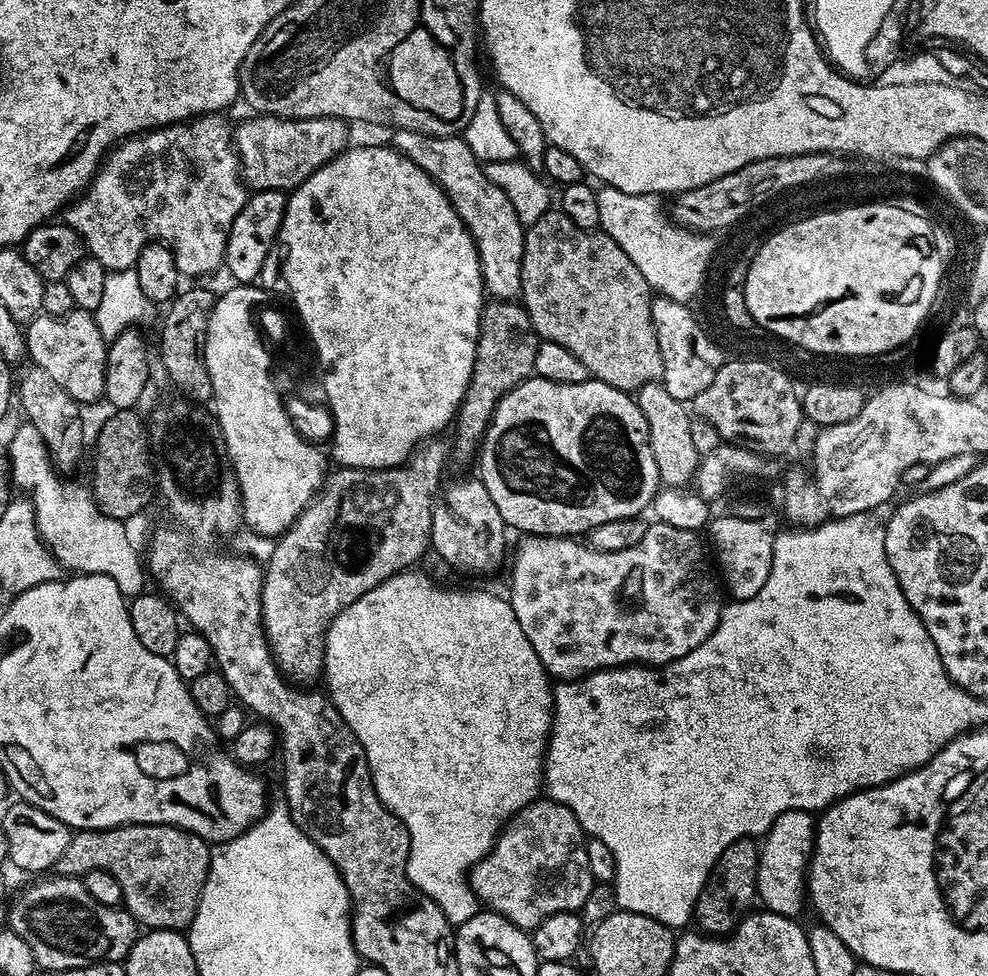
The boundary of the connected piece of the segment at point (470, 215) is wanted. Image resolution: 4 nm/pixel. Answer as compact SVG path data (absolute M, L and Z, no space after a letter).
M409 128L391 133L391 143L410 162L424 168L448 195L448 201L456 207L456 213L467 226L476 249L480 251L480 269L484 275L484 287L489 297L496 300L515 301L522 286L522 254L526 226L515 213L510 198L484 173L477 160L473 145L460 140L459 135L427 136Z

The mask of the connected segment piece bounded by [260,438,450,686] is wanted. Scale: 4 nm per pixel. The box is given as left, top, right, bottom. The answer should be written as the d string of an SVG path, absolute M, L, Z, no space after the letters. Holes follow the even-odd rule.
M444 438L429 439L396 468L337 467L340 469L327 477L326 487L319 497L321 508L316 508L315 503L307 504L300 517L276 540L274 554L264 568L260 601L264 637L268 639L268 648L276 659L276 665L289 681L300 686L311 685L308 684L311 680L319 681L324 670L324 635L339 612L358 602L358 598L374 590L374 586L413 567L413 563L429 551L433 508L438 503L438 493L442 488L440 479L444 476L444 463L450 460L449 441L440 439ZM351 527L374 530L372 544L348 549L352 544Z

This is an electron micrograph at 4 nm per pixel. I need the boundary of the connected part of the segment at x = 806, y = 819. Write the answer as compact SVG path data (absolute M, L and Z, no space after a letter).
M790 810L780 814L765 833L756 875L756 893L767 911L794 918L802 904L805 905L807 866L815 844L815 825L813 813Z

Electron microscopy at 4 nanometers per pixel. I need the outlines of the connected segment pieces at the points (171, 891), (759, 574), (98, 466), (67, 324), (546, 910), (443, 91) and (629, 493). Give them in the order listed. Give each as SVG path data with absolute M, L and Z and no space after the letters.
M123 824L117 828L90 828L80 830L58 858L54 872L57 876L82 878L90 870L106 870L118 878L124 895L123 907L136 919L137 925L148 930L184 930L192 923L198 910L202 890L206 886L208 867L212 861L209 841L190 832L183 832L169 824Z
M732 514L716 517L709 523L708 530L711 530L716 542L716 554L726 580L726 584L736 600L749 600L756 597L758 591L766 584L770 574L770 566L773 562L773 542L775 535L761 519L750 520L739 518Z
M136 410L111 413L113 416L101 426L96 436L96 457L92 460L96 473L92 476L90 488L100 511L125 522L131 521L131 516L138 515L151 502L152 492L154 496L158 488L158 472L152 469L150 432L146 420L138 413Z
M74 310L65 316L41 314L27 325L26 335L31 363L46 370L46 374L50 374L50 378L54 378L77 404L87 406L103 397L108 344L99 332L93 313Z
M537 798L505 824L496 838L496 844L472 867L470 891L489 912L505 916L514 926L525 930L537 928L550 914L559 912L579 913L590 898L594 881L590 862L586 859L586 833L566 806L551 798Z
M417 26L398 42L386 61L386 75L395 94L404 102L441 122L460 118L462 114L461 83L456 76L451 52L442 47L431 29Z
M529 378L522 381L514 390L507 392L498 402L496 413L492 415L492 423L489 424L488 431L484 433L482 447L478 453L479 464L479 479L483 480L486 490L490 490L490 498L494 498L494 506L498 506L498 514L502 514L505 525L509 529L517 528L520 534L533 536L580 538L583 537L583 532L584 535L590 534L606 522L618 522L622 518L640 516L643 508L645 511L651 505L661 487L658 462L650 446L650 430L639 403L621 388L604 384L595 378L590 378L581 384L555 384L549 380Z

